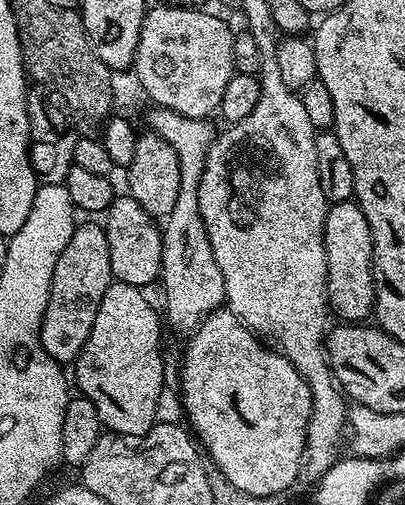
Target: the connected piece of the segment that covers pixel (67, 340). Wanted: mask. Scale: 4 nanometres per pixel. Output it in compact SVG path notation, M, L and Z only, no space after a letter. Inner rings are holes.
M87 223L76 228L70 237L68 245L61 251L53 271L53 281L50 283L49 301L42 317L42 327L39 330L39 342L49 357L53 357L60 365L74 364L84 341L88 339L93 320L97 315L105 289L113 282L112 266L109 264L109 247L106 230L102 224Z

